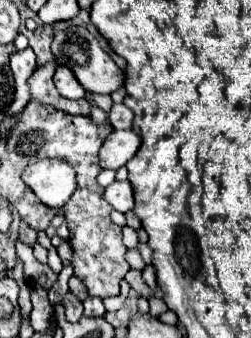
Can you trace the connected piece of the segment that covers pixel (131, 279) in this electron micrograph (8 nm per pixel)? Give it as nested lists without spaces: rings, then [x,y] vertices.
[[[129,270],[129,272],[125,274],[125,282],[129,282],[129,286],[131,286],[135,292],[139,292],[139,296],[153,298],[153,292],[151,292],[151,288],[143,282],[139,270]]]

